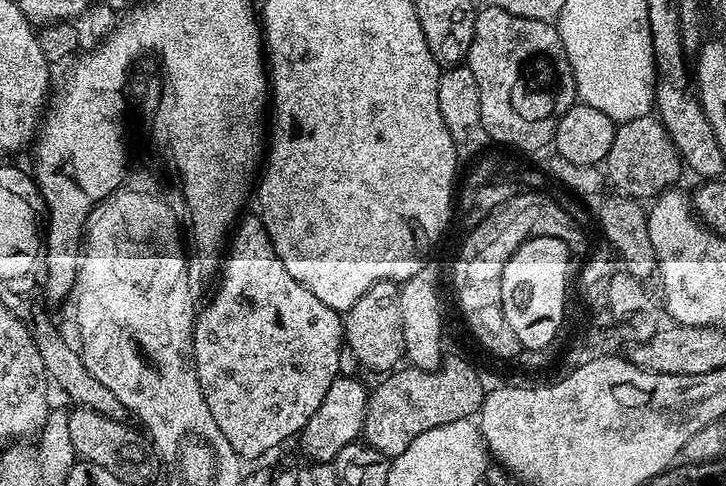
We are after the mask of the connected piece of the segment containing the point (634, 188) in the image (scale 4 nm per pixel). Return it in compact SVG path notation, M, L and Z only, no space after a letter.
M655 115L625 120L614 134L614 146L606 161L606 176L617 193L632 197L639 202L648 202L667 192L680 176L682 161L680 151L674 146L664 123Z

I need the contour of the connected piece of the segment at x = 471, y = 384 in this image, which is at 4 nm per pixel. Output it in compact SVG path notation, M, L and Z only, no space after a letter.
M451 356L435 372L404 366L387 373L381 379L384 381L376 389L371 389L364 419L363 443L384 456L395 458L410 446L410 442L414 442L414 438L418 438L418 434L426 434L426 430L434 430L434 426L446 426L450 422L475 417L484 401L486 387L474 365L467 364L460 356Z

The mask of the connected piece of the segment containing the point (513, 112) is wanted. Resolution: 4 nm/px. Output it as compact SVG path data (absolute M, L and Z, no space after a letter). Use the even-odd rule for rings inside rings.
M481 7L476 14L466 67L474 74L474 82L478 82L482 132L517 153L536 152L547 144L549 147L556 135L556 123L578 100L566 46L562 46L555 23L547 20L531 20L501 8ZM524 56L528 56L528 68L532 68L532 72L544 68L544 92L540 92L536 76L527 80L528 88L520 84L520 64L524 64Z

